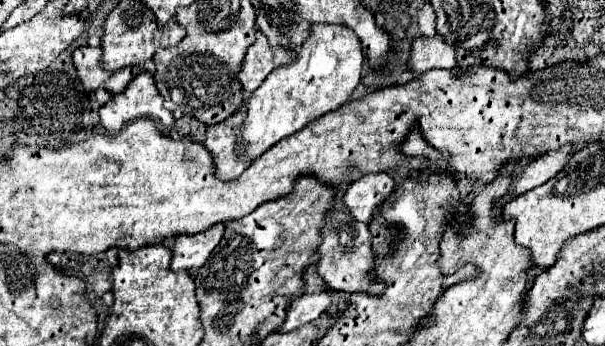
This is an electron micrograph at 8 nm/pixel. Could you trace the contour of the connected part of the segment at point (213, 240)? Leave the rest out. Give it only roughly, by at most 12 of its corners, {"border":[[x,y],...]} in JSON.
{"border":[[224,223],[176,235],[172,271],[196,275],[220,243]]}

